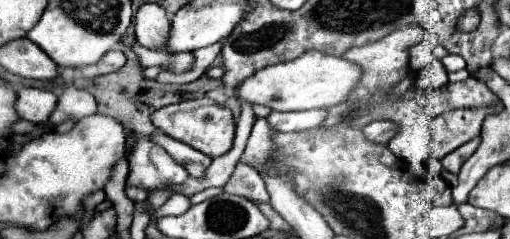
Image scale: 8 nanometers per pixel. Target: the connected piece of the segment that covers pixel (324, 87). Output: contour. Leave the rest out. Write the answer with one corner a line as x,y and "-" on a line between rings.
308,52
296,60
262,68
250,76
236,94
250,104
264,104
274,111
304,112
312,108
332,108
336,104
348,102
360,78
362,70
354,62
324,52

